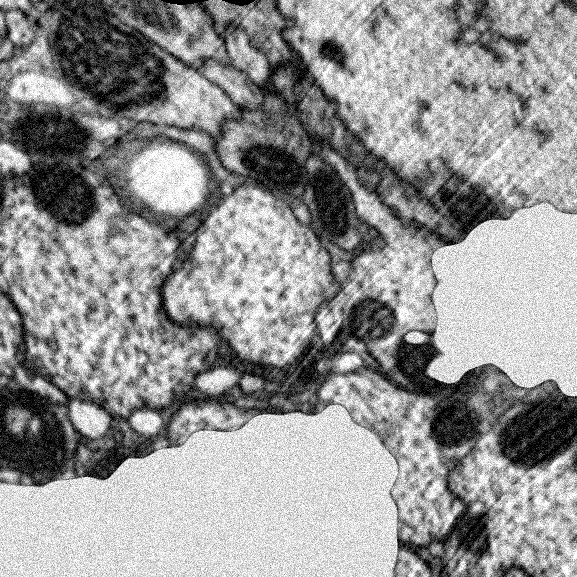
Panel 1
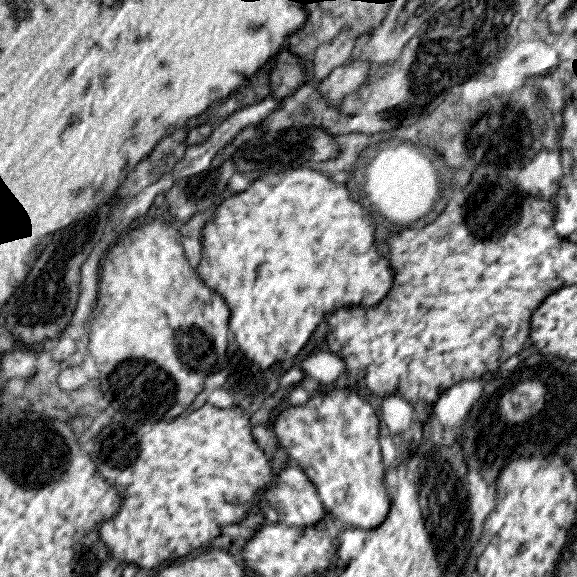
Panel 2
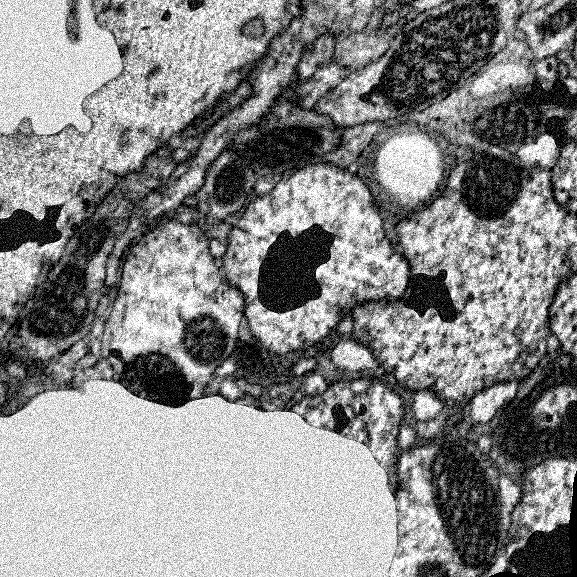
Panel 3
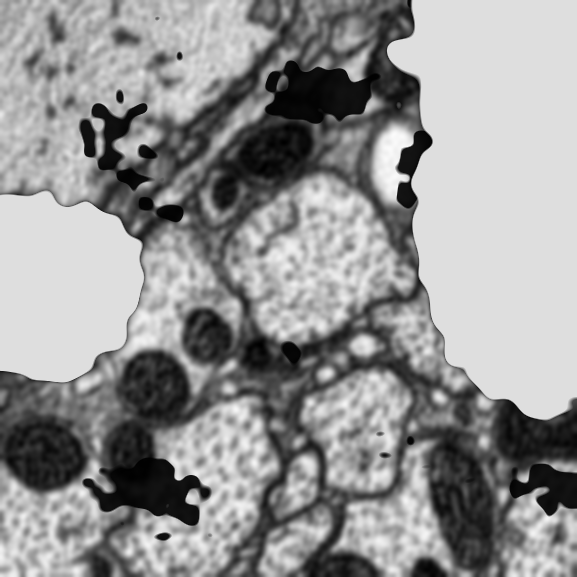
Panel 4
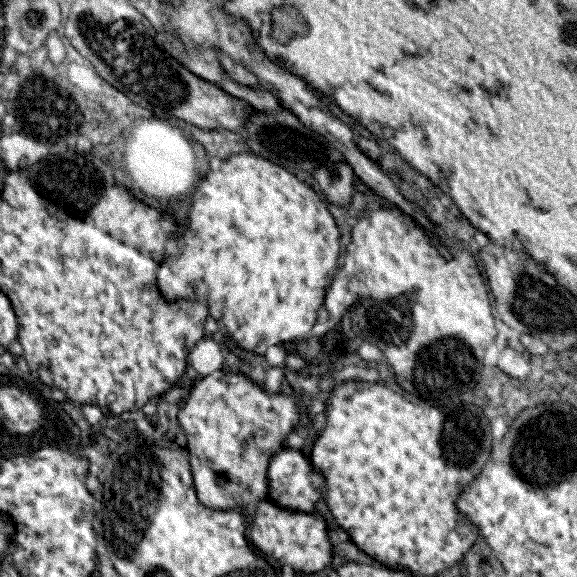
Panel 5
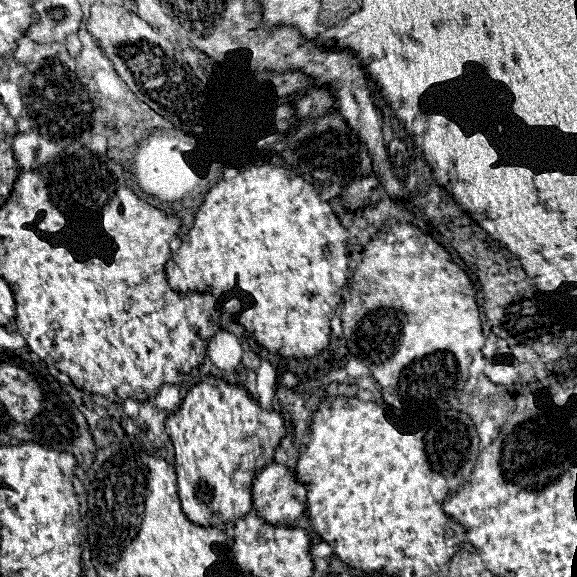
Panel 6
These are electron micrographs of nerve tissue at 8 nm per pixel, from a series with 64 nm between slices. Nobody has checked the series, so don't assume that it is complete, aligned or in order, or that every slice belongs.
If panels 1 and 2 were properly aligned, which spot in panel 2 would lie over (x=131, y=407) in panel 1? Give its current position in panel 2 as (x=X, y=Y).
(x=410, y=394)

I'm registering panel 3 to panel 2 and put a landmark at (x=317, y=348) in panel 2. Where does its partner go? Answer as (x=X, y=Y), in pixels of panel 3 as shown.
(x=344, y=339)

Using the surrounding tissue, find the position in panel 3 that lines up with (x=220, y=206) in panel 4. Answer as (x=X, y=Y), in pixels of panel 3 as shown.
(x=222, y=200)

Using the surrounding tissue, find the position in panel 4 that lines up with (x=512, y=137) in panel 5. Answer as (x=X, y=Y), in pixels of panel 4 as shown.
(x=37, y=110)

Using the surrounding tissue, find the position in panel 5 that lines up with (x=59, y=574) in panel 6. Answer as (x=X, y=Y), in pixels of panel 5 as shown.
(x=76, y=568)

